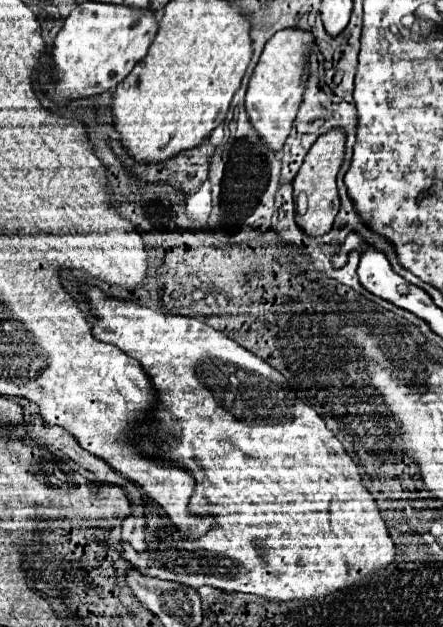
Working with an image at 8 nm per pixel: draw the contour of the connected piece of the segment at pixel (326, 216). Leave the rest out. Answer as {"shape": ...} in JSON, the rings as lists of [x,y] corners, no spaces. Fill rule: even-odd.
{"shape":[[[333,127],[331,131],[323,133],[315,143],[313,147],[309,149],[297,177],[293,179],[293,189],[295,189],[295,195],[305,191],[307,193],[307,199],[309,199],[309,209],[297,217],[297,223],[299,227],[307,233],[307,235],[325,235],[329,233],[329,229],[333,227],[333,221],[339,213],[339,207],[341,207],[341,201],[339,201],[339,191],[337,191],[337,173],[343,165],[343,157],[345,157],[345,141],[347,141],[347,135],[345,135],[345,129],[343,127]]]}

